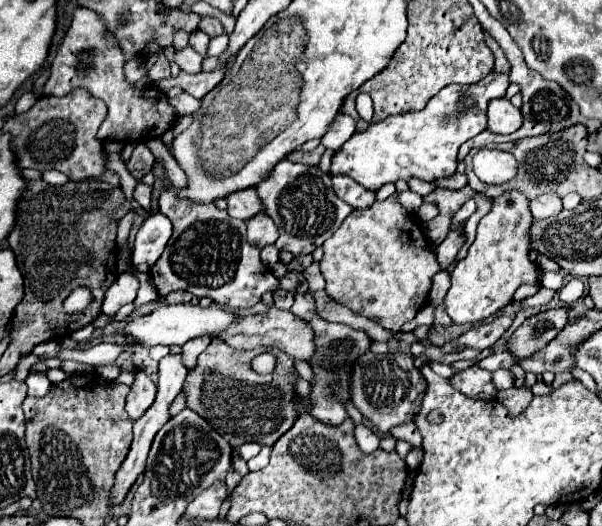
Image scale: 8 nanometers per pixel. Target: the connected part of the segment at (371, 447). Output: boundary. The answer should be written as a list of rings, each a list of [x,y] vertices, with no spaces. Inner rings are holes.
[[[365,424],[355,426],[355,440],[365,454],[373,454],[375,450],[379,450],[379,442],[381,442],[381,438],[373,430],[369,430]]]

